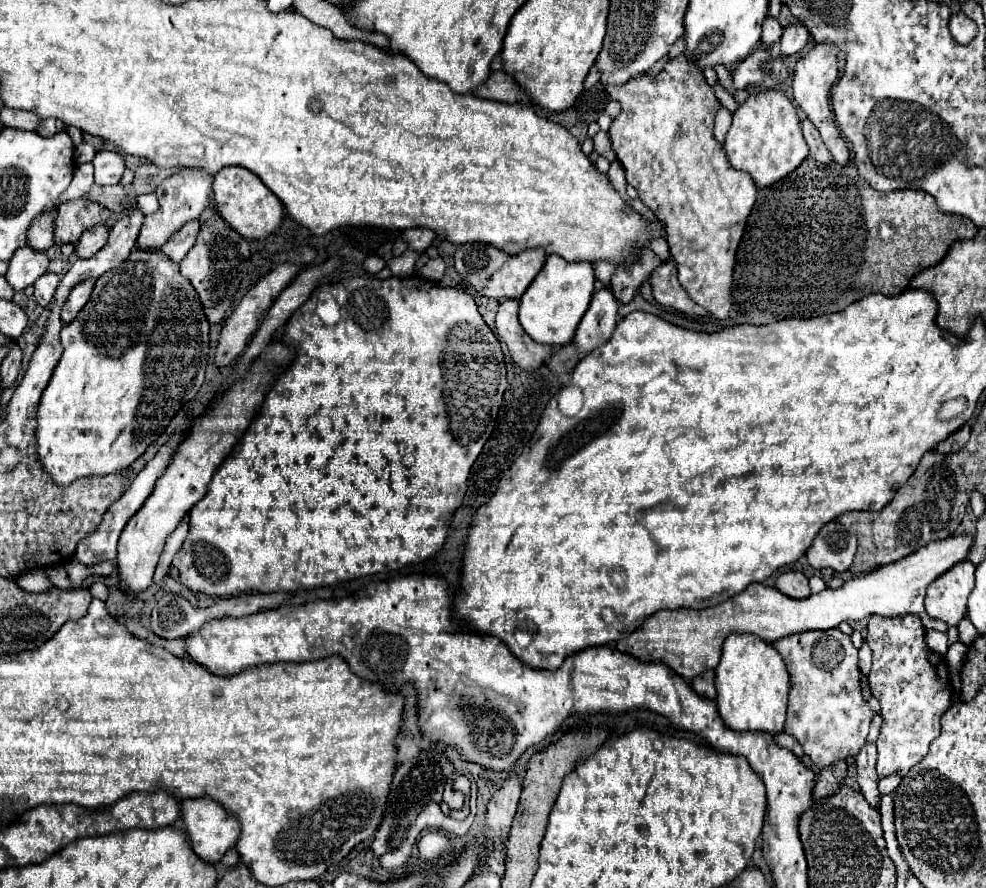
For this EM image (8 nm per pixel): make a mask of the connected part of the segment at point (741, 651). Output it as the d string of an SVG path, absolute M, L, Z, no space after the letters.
M734 633L724 641L722 659L716 667L716 703L724 723L734 731L766 731L778 735L784 731L786 707L788 707L790 675L778 651L766 641Z

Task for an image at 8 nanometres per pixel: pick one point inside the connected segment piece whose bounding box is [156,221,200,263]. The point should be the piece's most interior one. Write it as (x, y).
(176, 247)

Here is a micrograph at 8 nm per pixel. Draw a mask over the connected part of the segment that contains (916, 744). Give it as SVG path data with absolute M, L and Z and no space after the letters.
M872 615L866 627L866 645L872 649L872 671L868 683L882 705L882 729L876 741L878 775L906 775L920 763L930 743L940 735L940 717L952 705L952 683L942 655L932 653L924 643L924 627L918 615L878 617Z

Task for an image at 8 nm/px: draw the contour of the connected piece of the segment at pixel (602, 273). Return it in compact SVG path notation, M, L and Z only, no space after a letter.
M598 261L598 263L594 263L596 277L598 277L600 281L604 281L604 283L606 283L606 287L608 287L608 283L610 283L610 277L612 277L614 269L616 269L616 265L614 265L614 263L610 263L610 261Z

